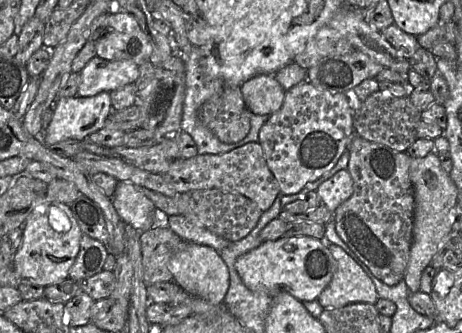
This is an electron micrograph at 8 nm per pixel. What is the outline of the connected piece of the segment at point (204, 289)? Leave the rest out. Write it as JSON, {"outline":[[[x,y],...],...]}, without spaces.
{"outline":[[[181,241],[180,249],[170,261],[169,270],[173,281],[191,296],[205,300],[211,304],[221,304],[229,287],[229,272],[220,255],[213,248],[193,242]]]}

